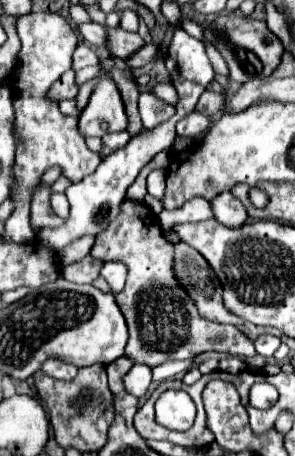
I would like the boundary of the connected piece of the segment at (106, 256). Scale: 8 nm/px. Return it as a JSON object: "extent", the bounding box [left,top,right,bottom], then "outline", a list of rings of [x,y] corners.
{"extent":[90,200,256,368],"outline":[[[124,200],[118,218],[96,236],[90,254],[104,262],[122,262],[128,268],[124,290],[114,294],[114,298],[130,330],[124,352],[130,360],[154,368],[166,360],[186,360],[202,352],[222,352],[246,358],[256,354],[254,344],[238,328],[204,320],[198,314],[196,302],[180,288],[174,276],[174,246],[164,238],[158,218],[146,204]]]}

